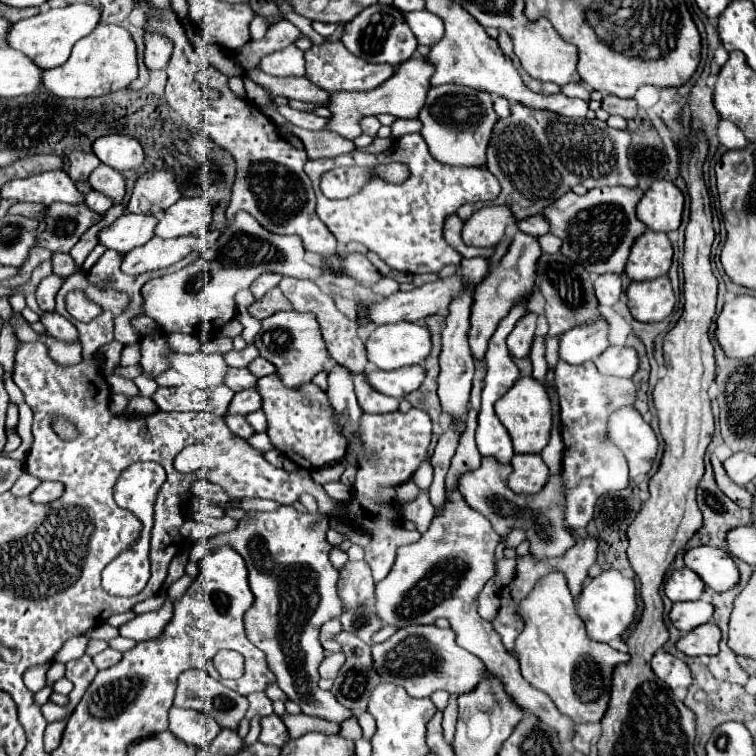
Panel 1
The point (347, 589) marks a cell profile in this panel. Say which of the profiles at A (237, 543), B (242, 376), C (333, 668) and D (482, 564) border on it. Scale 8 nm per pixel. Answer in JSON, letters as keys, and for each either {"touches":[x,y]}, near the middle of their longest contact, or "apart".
{"A":{"touches":[338,593]},"B":"apart","C":"apart","D":{"touches":[374,591]}}

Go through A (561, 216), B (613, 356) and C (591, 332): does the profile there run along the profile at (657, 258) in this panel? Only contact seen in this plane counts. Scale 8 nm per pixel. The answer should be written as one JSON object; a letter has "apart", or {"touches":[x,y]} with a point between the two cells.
{"A":{"touches":[631,248]},"B":"apart","C":"apart"}

